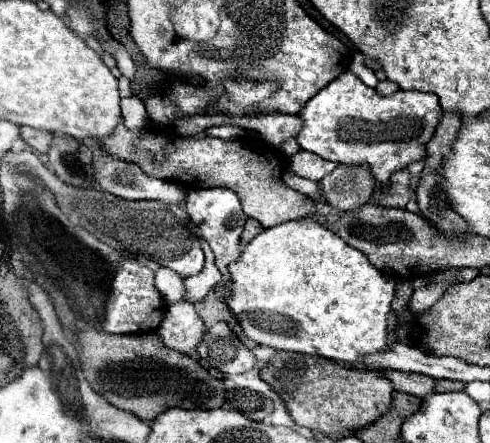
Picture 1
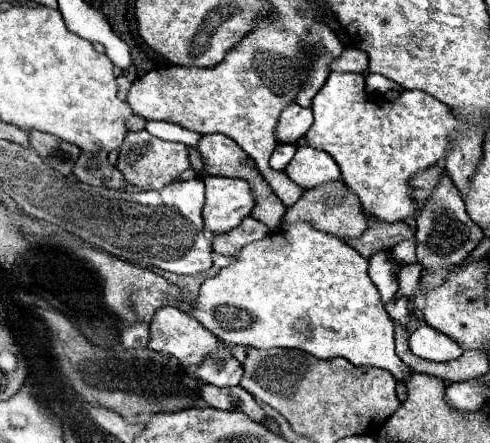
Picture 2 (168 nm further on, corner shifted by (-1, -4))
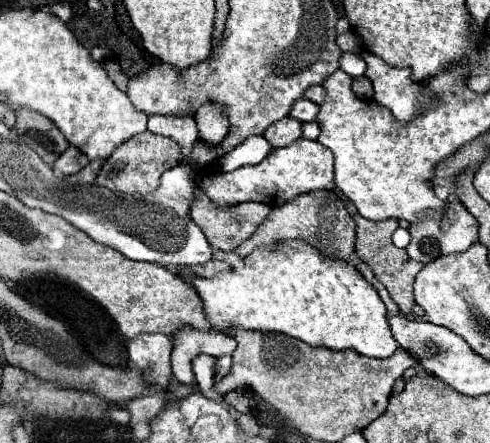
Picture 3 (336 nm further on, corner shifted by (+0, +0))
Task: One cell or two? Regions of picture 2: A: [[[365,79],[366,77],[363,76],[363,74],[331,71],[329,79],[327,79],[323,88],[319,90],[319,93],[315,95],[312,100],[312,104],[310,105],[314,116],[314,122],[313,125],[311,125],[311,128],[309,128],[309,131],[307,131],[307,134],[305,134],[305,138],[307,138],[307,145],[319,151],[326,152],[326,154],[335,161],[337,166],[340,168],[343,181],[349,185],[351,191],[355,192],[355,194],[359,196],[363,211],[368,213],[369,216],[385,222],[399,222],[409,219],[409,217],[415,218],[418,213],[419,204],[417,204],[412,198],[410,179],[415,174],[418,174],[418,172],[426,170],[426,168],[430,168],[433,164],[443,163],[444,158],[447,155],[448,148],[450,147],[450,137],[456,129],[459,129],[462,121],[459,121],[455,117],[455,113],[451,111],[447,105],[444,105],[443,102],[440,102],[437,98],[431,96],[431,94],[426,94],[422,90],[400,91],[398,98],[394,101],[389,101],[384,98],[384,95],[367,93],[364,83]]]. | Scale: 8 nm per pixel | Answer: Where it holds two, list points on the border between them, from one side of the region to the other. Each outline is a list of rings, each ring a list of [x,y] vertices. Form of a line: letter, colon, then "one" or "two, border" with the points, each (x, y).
A: one

